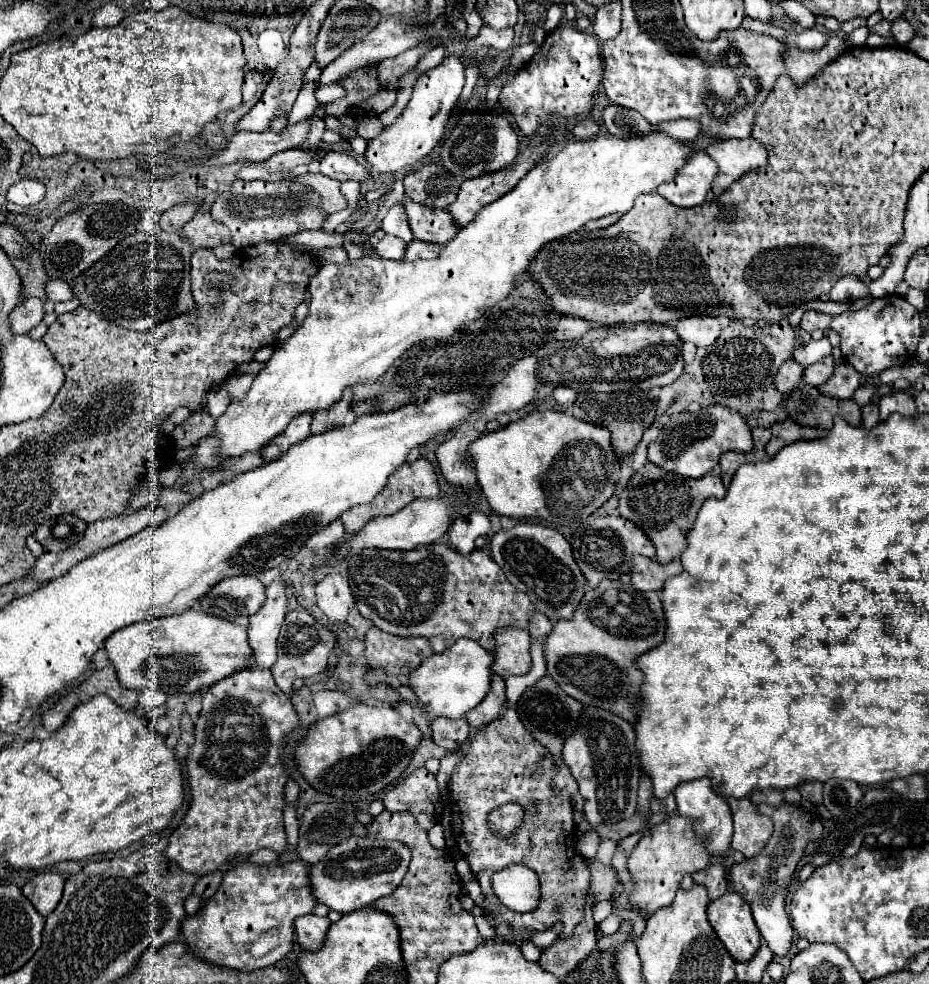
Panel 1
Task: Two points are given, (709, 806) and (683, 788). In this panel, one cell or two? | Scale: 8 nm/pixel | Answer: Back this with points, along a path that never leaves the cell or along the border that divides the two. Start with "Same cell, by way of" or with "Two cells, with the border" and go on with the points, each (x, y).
Same cell, by way of (708, 808)

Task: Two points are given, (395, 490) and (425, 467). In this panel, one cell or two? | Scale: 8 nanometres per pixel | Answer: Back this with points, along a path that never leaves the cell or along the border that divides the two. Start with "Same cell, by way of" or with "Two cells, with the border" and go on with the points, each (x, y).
Same cell, by way of (394, 489), (406, 480)

